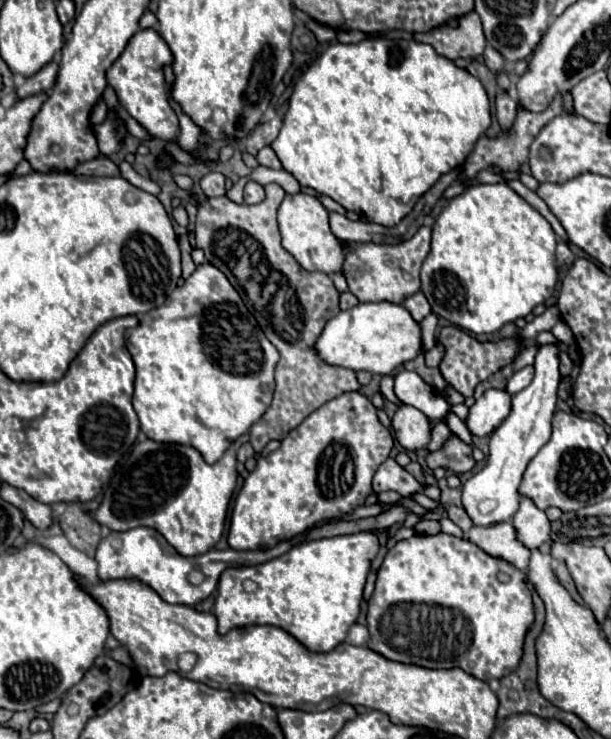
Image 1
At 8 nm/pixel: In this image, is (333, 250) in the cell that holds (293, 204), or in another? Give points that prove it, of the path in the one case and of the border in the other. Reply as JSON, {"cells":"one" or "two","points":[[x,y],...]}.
{"cells":"one","points":[[308,231]]}

